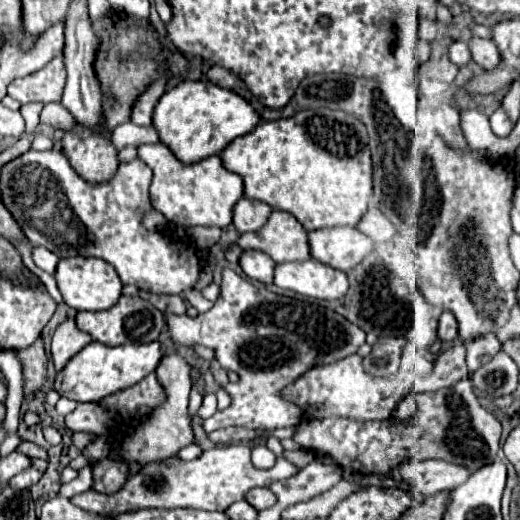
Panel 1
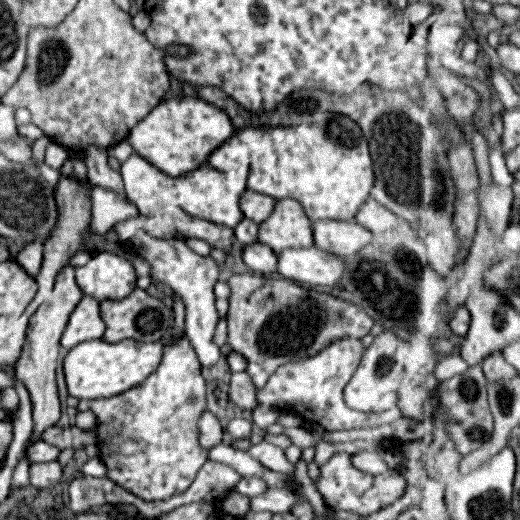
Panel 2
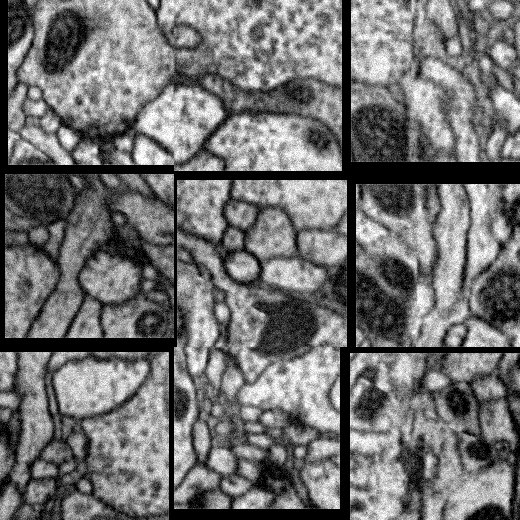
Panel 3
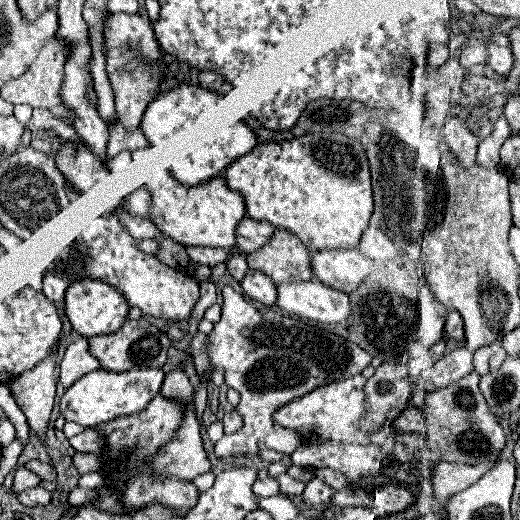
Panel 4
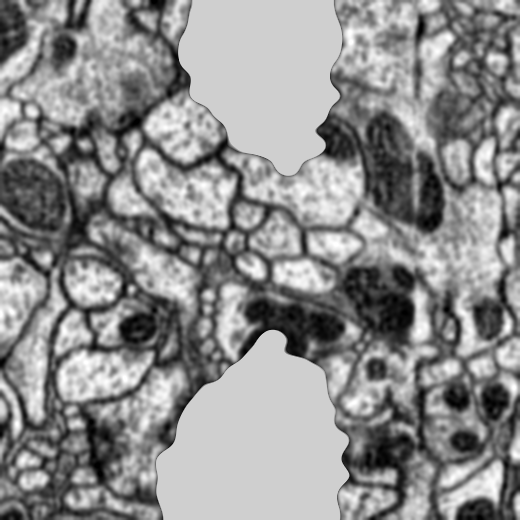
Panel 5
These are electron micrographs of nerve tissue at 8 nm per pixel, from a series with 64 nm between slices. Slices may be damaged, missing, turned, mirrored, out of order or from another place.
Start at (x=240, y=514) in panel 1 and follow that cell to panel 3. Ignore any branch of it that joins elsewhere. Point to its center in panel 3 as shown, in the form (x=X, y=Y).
(x=214, y=504)

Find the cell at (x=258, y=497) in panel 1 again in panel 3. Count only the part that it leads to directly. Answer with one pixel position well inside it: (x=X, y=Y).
(x=234, y=486)

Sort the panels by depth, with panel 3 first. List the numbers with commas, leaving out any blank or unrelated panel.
3, 2, 5, 4, 1

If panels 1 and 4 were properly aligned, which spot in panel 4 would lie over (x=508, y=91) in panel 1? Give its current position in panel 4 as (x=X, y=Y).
(x=516, y=91)

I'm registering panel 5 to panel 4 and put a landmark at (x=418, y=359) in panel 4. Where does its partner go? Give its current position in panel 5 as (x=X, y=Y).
(x=410, y=359)

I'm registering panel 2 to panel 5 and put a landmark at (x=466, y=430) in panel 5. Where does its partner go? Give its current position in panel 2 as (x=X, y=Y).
(x=476, y=422)

